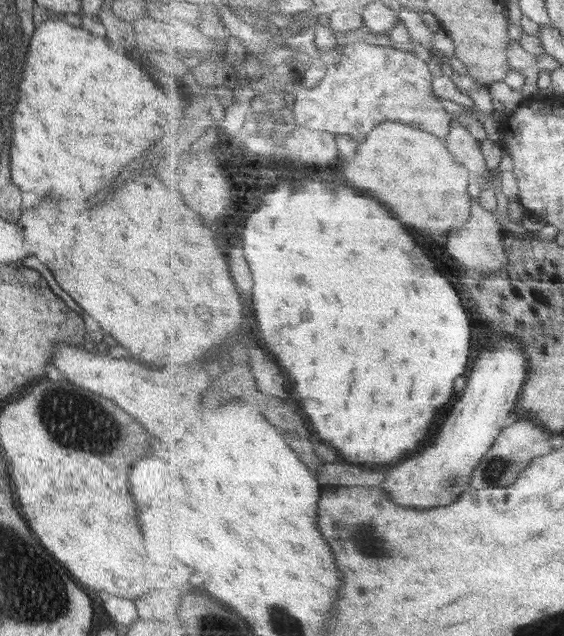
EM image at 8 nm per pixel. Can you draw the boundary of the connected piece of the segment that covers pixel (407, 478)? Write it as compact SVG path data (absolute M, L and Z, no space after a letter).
M495 333L491 338L493 348L485 348L485 352L477 356L477 362L473 360L473 370L466 375L464 395L443 422L437 440L387 474L383 488L393 496L393 501L397 500L397 504L415 508L453 504L461 492L472 487L472 476L481 459L492 450L504 427L514 420L513 410L520 404L528 380L528 356L522 344L513 337Z

